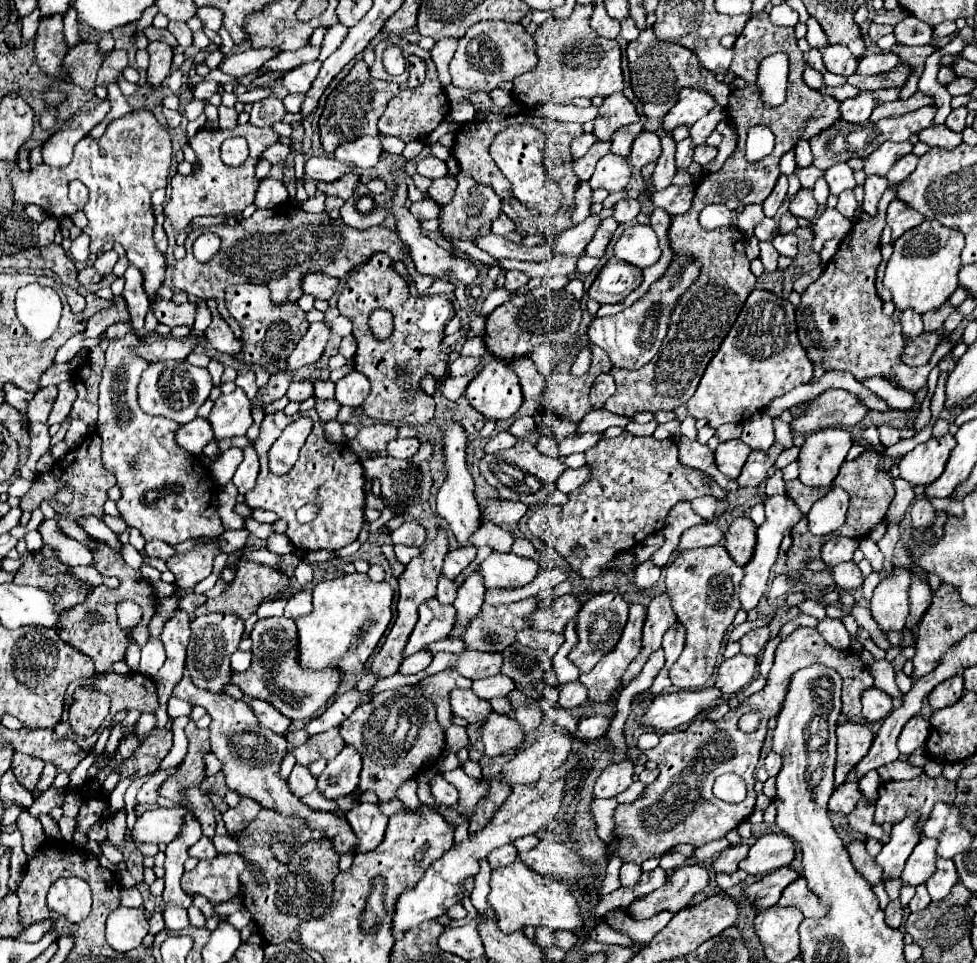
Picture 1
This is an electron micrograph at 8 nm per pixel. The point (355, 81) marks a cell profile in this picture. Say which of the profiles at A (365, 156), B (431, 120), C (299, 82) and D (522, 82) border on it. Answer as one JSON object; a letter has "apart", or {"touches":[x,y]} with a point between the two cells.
{"A":{"touches":[355,139]},"B":{"touches":[399,93]},"C":"apart","D":"apart"}

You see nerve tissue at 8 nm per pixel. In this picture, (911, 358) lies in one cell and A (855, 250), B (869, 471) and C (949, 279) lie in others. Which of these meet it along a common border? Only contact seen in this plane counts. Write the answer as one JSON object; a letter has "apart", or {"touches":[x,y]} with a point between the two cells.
{"A":{"touches":[910,364]},"B":"apart","C":"apart"}

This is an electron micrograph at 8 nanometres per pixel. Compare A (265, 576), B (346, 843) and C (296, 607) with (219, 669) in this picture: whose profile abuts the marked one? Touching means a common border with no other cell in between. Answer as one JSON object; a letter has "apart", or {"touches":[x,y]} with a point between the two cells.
{"A":{"touches":[222,613]},"B":{"touches":[201,687]},"C":"apart"}

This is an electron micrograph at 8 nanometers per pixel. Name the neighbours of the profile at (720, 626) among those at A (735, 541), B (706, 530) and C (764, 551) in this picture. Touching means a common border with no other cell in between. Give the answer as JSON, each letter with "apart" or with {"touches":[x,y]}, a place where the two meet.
{"A":{"touches":[730,555]},"B":{"touches":[699,547]},"C":{"touches":[739,588]}}

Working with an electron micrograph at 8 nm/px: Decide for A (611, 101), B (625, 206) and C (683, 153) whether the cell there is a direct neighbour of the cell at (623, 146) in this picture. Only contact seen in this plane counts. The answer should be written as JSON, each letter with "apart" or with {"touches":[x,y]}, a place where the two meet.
{"A":{"touches":[623,127]},"B":"apart","C":"apart"}

